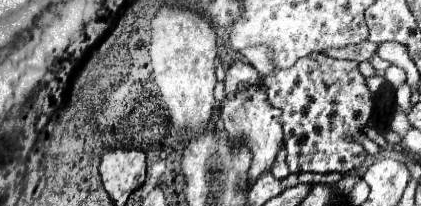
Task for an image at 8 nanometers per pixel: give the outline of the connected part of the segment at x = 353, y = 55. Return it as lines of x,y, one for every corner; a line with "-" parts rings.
364,40
360,44
350,44
350,46
344,46
344,48
324,50
322,54
332,56
332,58
348,58
348,60
364,62
364,60
370,60
376,54
376,44
372,44
370,40

